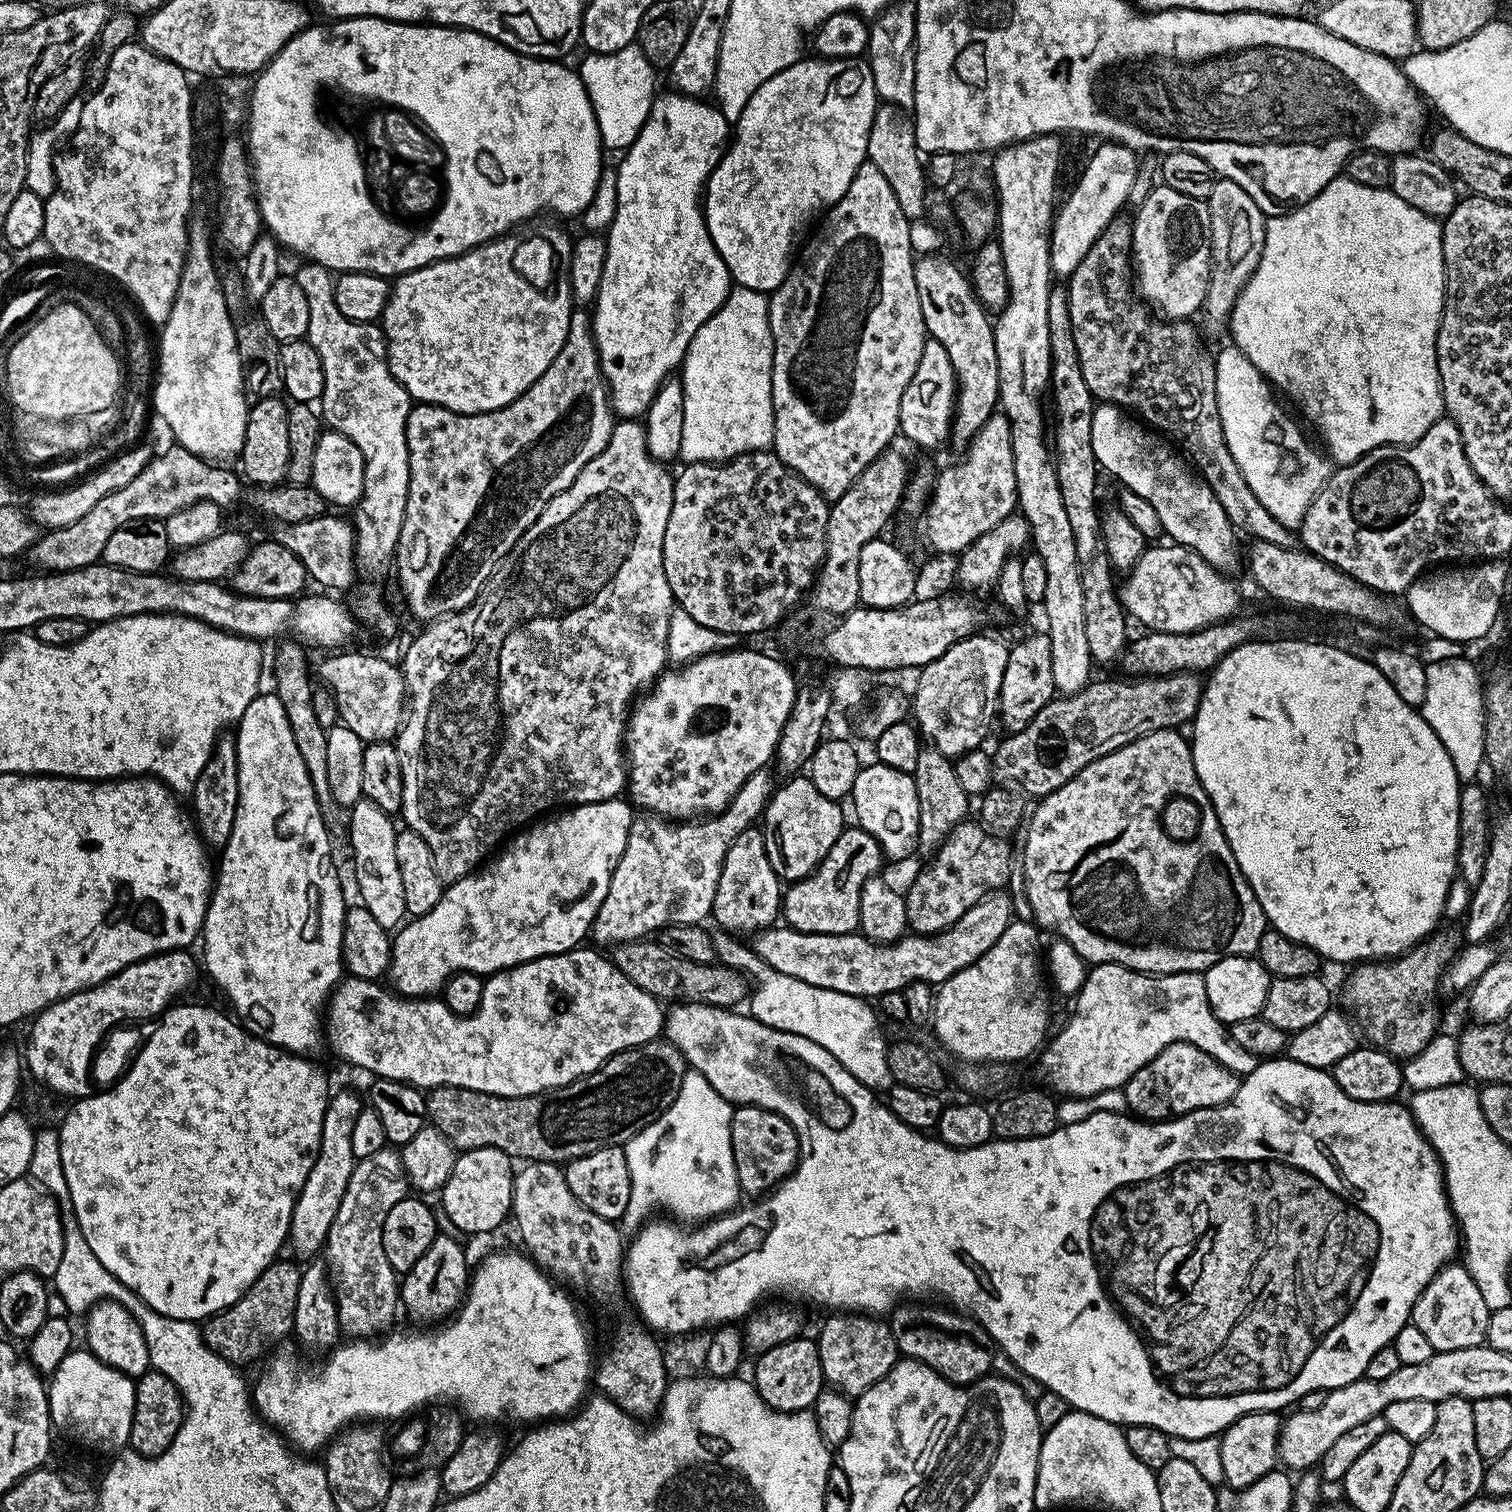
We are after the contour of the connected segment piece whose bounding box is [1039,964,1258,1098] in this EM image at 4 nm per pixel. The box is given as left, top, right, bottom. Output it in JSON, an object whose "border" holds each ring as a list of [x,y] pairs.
{"border":[[[1097,964],[1089,971],[1074,1003],[1076,1009],[1071,1009],[1069,1024],[1062,1034],[1049,1039],[1039,1053],[1040,1076],[1045,1080],[1043,1083],[1053,1093],[1064,1098],[1093,1096],[1096,1092],[1123,1089],[1131,1076],[1142,1070],[1142,1066],[1162,1054],[1166,1046],[1177,1042],[1193,1044],[1198,1046],[1198,1050],[1206,1050],[1210,1058],[1226,1066],[1226,1070],[1233,1072],[1237,1078],[1250,1075],[1258,1063],[1257,1056],[1238,1046],[1229,1029],[1216,1019],[1206,998],[1206,986],[1200,972],[1171,972],[1161,976],[1136,972],[1133,968],[1123,968],[1120,964]]]}

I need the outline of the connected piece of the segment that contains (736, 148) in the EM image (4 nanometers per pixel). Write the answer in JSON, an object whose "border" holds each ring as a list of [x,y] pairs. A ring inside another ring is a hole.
{"border":[[[801,58],[797,60],[795,64],[791,64],[786,70],[774,74],[774,78],[762,82],[762,86],[758,86],[758,90],[754,90],[754,94],[750,98],[750,102],[746,102],[746,106],[742,110],[739,120],[735,121],[734,139],[731,141],[728,151],[724,153],[724,156],[718,162],[718,166],[712,171],[712,175],[708,177],[706,191],[702,196],[704,221],[708,223],[708,233],[714,242],[714,246],[718,250],[718,254],[722,254],[722,262],[726,262],[728,275],[732,277],[733,281],[735,281],[739,287],[749,288],[750,290],[758,291],[763,294],[775,292],[776,287],[787,278],[788,270],[794,263],[792,247],[796,244],[796,235],[798,235],[816,215],[819,217],[821,214],[827,213],[828,209],[834,207],[834,205],[844,197],[846,190],[850,190],[850,182],[854,182],[854,178],[858,174],[858,166],[862,166],[866,162],[866,157],[868,155],[868,135],[870,134],[872,119],[878,107],[874,76],[871,73],[871,68],[868,65],[867,59],[811,59],[812,60]]]}

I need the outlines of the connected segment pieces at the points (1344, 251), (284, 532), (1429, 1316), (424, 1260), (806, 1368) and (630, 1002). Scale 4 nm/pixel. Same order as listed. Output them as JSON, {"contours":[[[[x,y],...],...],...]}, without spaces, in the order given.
{"contours":[[[[1347,178],[1331,180],[1320,193],[1310,198],[1310,202],[1285,211],[1283,216],[1267,217],[1266,221],[1265,242],[1260,261],[1252,277],[1241,290],[1232,310],[1231,343],[1240,348],[1242,354],[1250,358],[1250,362],[1254,362],[1254,366],[1273,389],[1281,388],[1304,411],[1305,418],[1320,431],[1327,455],[1337,465],[1352,464],[1375,448],[1384,448],[1388,444],[1413,444],[1420,440],[1426,434],[1426,430],[1430,430],[1430,426],[1434,426],[1434,422],[1445,415],[1444,394],[1440,390],[1440,375],[1436,361],[1436,335],[1440,329],[1440,316],[1444,312],[1446,291],[1440,261],[1444,233],[1441,221],[1410,206],[1410,202],[1402,202],[1402,198],[1398,198],[1398,194],[1394,194],[1391,187],[1371,188]]],[[[325,514],[318,518],[310,518],[310,522],[290,522],[276,524],[274,538],[290,554],[294,554],[302,562],[308,572],[308,579],[314,585],[321,584],[321,589],[348,588],[358,580],[356,566],[356,529],[347,519]]],[[[1449,1262],[1437,1272],[1414,1302],[1410,1322],[1422,1330],[1422,1335],[1430,1341],[1433,1352],[1449,1352],[1484,1344],[1488,1338],[1489,1315],[1486,1301],[1467,1267],[1460,1262]]],[[[437,1234],[434,1242],[410,1266],[410,1270],[403,1273],[398,1284],[398,1300],[401,1305],[408,1307],[408,1312],[416,1320],[421,1320],[421,1325],[432,1326],[437,1322],[444,1322],[455,1313],[456,1309],[464,1302],[470,1283],[470,1264],[464,1248],[455,1240],[455,1235],[444,1236]]],[[[801,1334],[770,1350],[760,1352],[756,1360],[754,1383],[757,1394],[776,1412],[807,1412],[813,1407],[818,1394],[826,1386],[820,1361],[820,1345],[815,1339],[807,1340]]],[[[577,946],[571,952],[559,952],[557,956],[543,956],[537,960],[528,960],[524,964],[517,964],[515,968],[506,968],[503,972],[494,972],[487,977],[482,990],[482,1002],[478,1010],[471,1016],[455,1016],[443,999],[440,998],[409,998],[397,994],[395,991],[383,988],[383,983],[374,980],[363,980],[354,975],[341,979],[332,990],[326,1005],[326,1044],[333,1048],[342,1059],[356,1068],[365,1068],[373,1072],[373,1077],[381,1080],[397,1080],[403,1084],[412,1084],[421,1090],[433,1088],[465,1088],[475,1092],[485,1092],[491,1096],[533,1096],[539,1092],[549,1092],[551,1088],[565,1088],[575,1080],[597,1072],[612,1056],[624,1052],[627,1048],[636,1048],[640,1044],[648,1044],[661,1035],[666,1019],[665,1009],[661,1001],[655,1000],[646,990],[634,986],[622,970],[613,966],[607,955],[599,956],[591,947]]]]}

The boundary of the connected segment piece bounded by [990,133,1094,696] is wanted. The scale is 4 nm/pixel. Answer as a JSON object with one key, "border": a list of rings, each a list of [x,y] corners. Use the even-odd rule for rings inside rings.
{"border":[[[1052,133],[1050,135],[1040,135],[1035,136],[1033,139],[1016,141],[1015,144],[1011,144],[1006,148],[999,149],[993,155],[992,166],[990,165],[990,175],[993,179],[993,187],[995,195],[998,194],[998,202],[996,201],[997,209],[997,234],[996,238],[1001,246],[1001,252],[1003,254],[1005,272],[1007,274],[1008,282],[1008,292],[1005,304],[1001,312],[1000,317],[995,319],[993,323],[993,332],[995,334],[995,350],[997,351],[998,359],[998,374],[999,374],[999,396],[998,401],[1001,411],[1004,413],[1008,420],[1011,422],[1011,450],[1014,454],[1014,470],[1015,470],[1015,484],[1016,484],[1016,499],[1017,507],[1019,513],[1027,521],[1029,527],[1029,535],[1031,541],[1033,542],[1032,548],[1035,555],[1040,556],[1045,563],[1046,569],[1046,589],[1041,600],[1042,609],[1044,608],[1044,614],[1046,616],[1047,624],[1044,625],[1047,631],[1048,637],[1050,638],[1050,656],[1051,656],[1051,666],[1053,667],[1054,673],[1054,686],[1056,687],[1057,693],[1072,696],[1076,692],[1080,692],[1087,684],[1090,683],[1090,675],[1088,676],[1091,668],[1094,668],[1094,661],[1092,655],[1089,654],[1089,646],[1087,645],[1087,635],[1086,635],[1086,622],[1085,622],[1085,607],[1083,605],[1083,589],[1081,575],[1078,574],[1078,562],[1077,562],[1077,550],[1075,549],[1075,543],[1073,538],[1073,531],[1070,525],[1070,518],[1066,517],[1065,503],[1062,502],[1061,487],[1058,486],[1058,478],[1056,467],[1053,461],[1050,459],[1050,450],[1045,447],[1043,434],[1044,434],[1044,418],[1042,416],[1042,410],[1040,408],[1040,396],[1044,390],[1047,389],[1051,379],[1051,362],[1052,362],[1052,351],[1049,350],[1049,290],[1052,287],[1052,277],[1053,272],[1051,268],[1051,256],[1049,254],[1050,250],[1050,239],[1049,232],[1051,230],[1052,222],[1054,219],[1056,211],[1056,180],[1058,178],[1058,170],[1060,168],[1060,156],[1062,154],[1062,146],[1060,144],[1061,137]]]}

